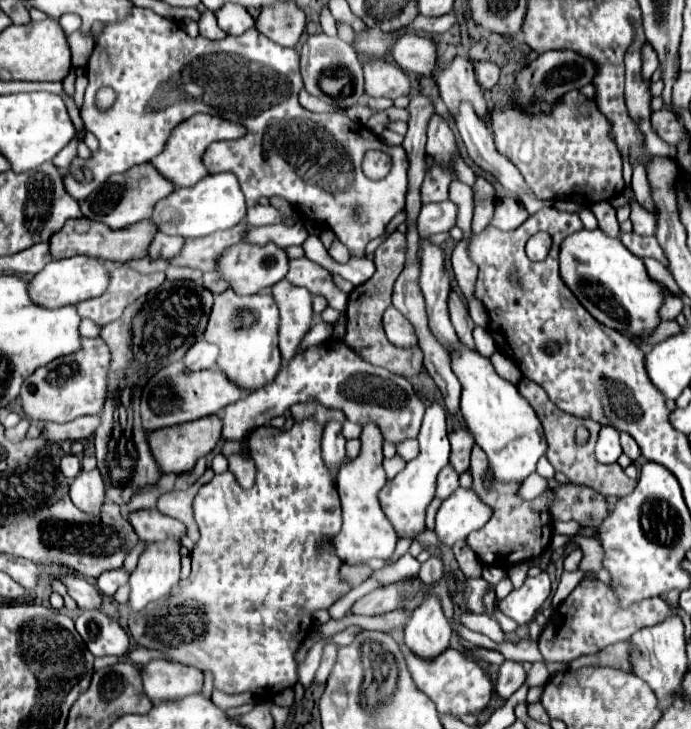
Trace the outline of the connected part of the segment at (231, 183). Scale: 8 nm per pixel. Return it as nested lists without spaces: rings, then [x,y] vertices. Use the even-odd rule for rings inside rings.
[[[217,173],[207,175],[195,183],[195,187],[179,187],[167,199],[161,199],[151,215],[159,233],[165,235],[179,235],[179,237],[205,237],[215,231],[231,229],[239,223],[247,213],[245,197],[239,189],[239,181],[233,173]]]

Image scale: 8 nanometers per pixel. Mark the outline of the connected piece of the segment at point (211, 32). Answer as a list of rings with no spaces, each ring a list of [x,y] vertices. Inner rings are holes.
[[[213,11],[201,13],[197,23],[199,23],[199,35],[203,35],[207,39],[223,39],[223,37],[227,37],[227,33],[223,29],[219,29]]]

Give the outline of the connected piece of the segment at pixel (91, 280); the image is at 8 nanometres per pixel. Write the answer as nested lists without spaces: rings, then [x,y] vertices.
[[[77,255],[77,257],[47,263],[47,267],[43,267],[43,271],[39,271],[29,281],[27,293],[31,295],[33,303],[39,303],[41,307],[47,307],[47,309],[55,309],[63,305],[75,305],[89,297],[101,295],[107,287],[107,281],[109,281],[109,271],[101,259],[89,259],[83,255]]]

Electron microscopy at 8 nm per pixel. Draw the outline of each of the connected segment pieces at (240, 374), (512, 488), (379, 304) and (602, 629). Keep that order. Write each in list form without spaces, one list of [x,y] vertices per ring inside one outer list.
[[[227,289],[215,297],[205,339],[219,347],[217,367],[231,379],[241,391],[257,391],[265,383],[271,383],[281,367],[279,353],[279,311],[269,293],[263,295],[237,295]]]
[[[477,445],[471,451],[471,467],[469,469],[473,473],[473,489],[483,499],[483,503],[493,507],[493,517],[487,521],[487,527],[473,531],[466,539],[469,547],[479,557],[479,561],[485,565],[497,565],[497,567],[509,569],[517,563],[539,557],[549,547],[549,529],[553,535],[553,525],[551,525],[551,505],[555,501],[553,489],[545,489],[539,497],[527,501],[519,495],[521,483],[499,483],[493,475],[491,475],[493,483],[487,489],[485,475],[491,473],[491,467],[487,463],[487,455]]]
[[[393,231],[375,251],[375,265],[377,265],[375,275],[367,283],[355,287],[349,293],[347,311],[345,311],[347,331],[345,331],[343,339],[345,339],[347,345],[359,347],[359,349],[363,347],[365,349],[363,355],[369,363],[385,367],[391,373],[397,373],[397,375],[403,375],[403,377],[413,377],[413,375],[421,373],[421,369],[423,369],[421,349],[419,347],[395,347],[393,343],[389,343],[389,339],[385,337],[385,331],[383,331],[383,321],[381,321],[383,311],[387,307],[391,307],[393,283],[399,277],[403,263],[405,263],[405,235],[399,233],[399,231]]]
[[[581,581],[571,595],[553,611],[545,629],[539,635],[539,651],[545,661],[551,663],[571,663],[581,655],[591,655],[607,645],[629,641],[631,635],[643,627],[651,627],[673,611],[659,599],[645,599],[643,603],[633,603],[631,607],[619,607],[615,603],[615,593],[603,581]]]

